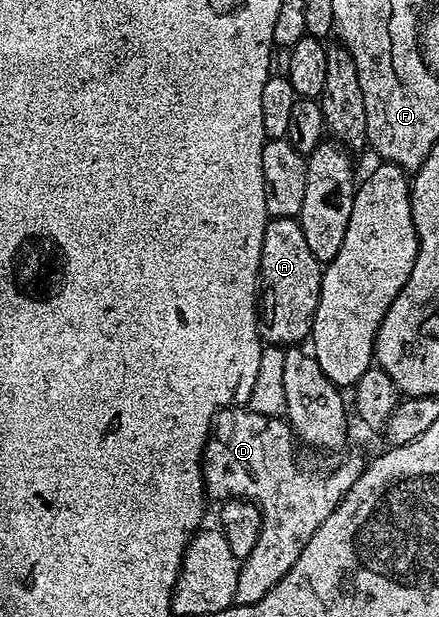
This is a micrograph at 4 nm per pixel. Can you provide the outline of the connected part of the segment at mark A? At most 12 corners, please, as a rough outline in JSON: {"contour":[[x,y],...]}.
{"contour":[[293,217],[265,227],[259,335],[306,342],[324,266]]}

